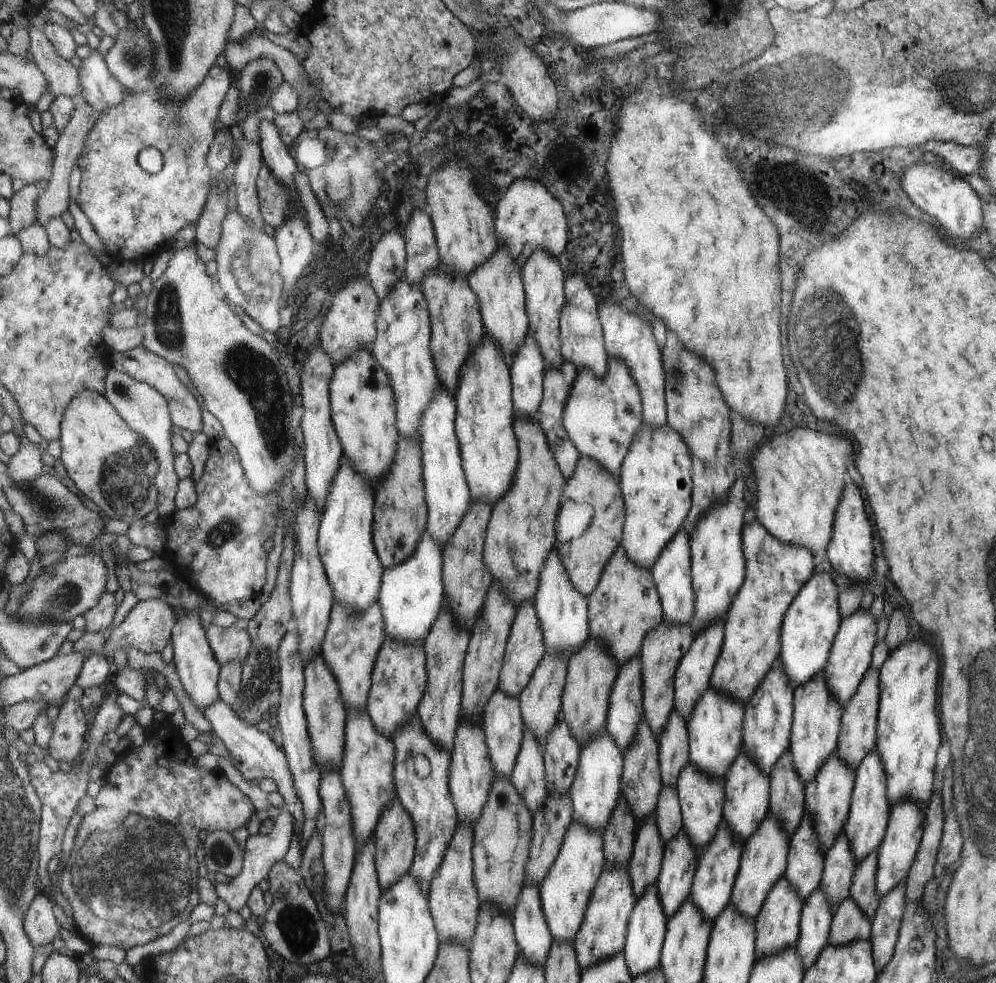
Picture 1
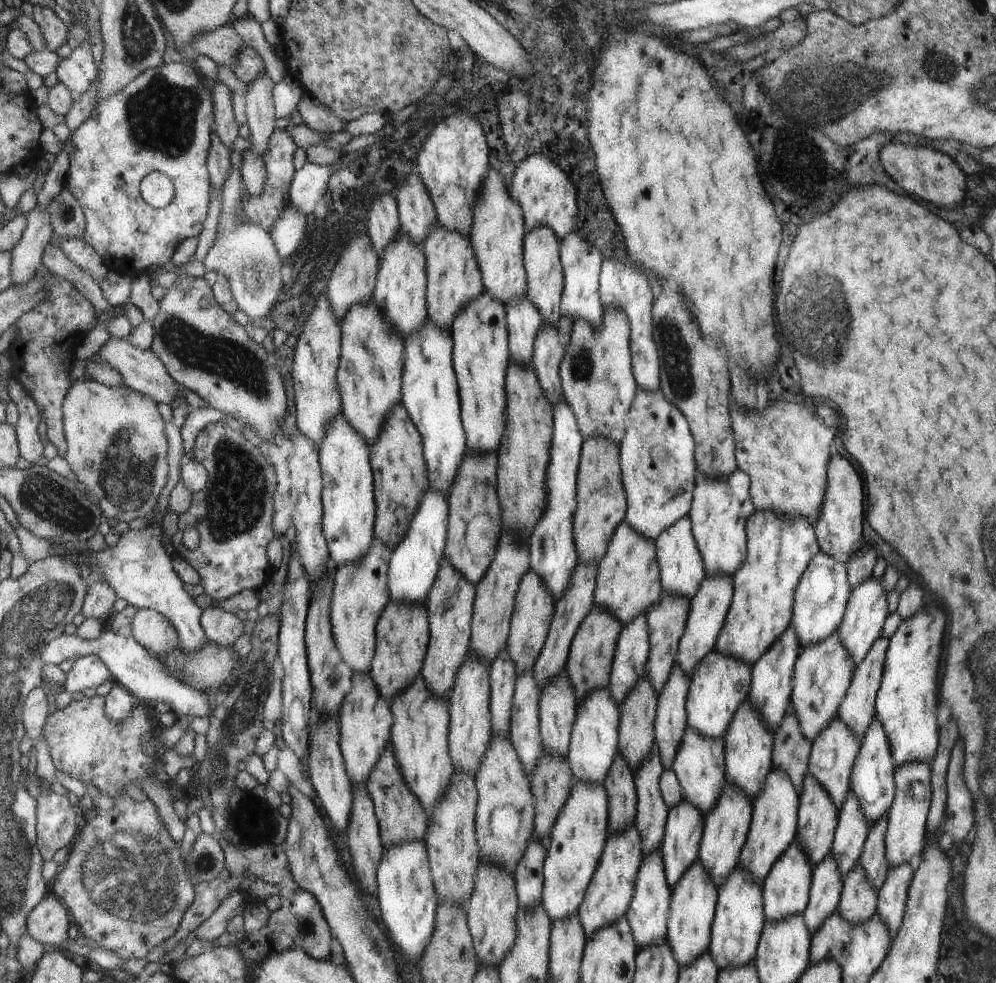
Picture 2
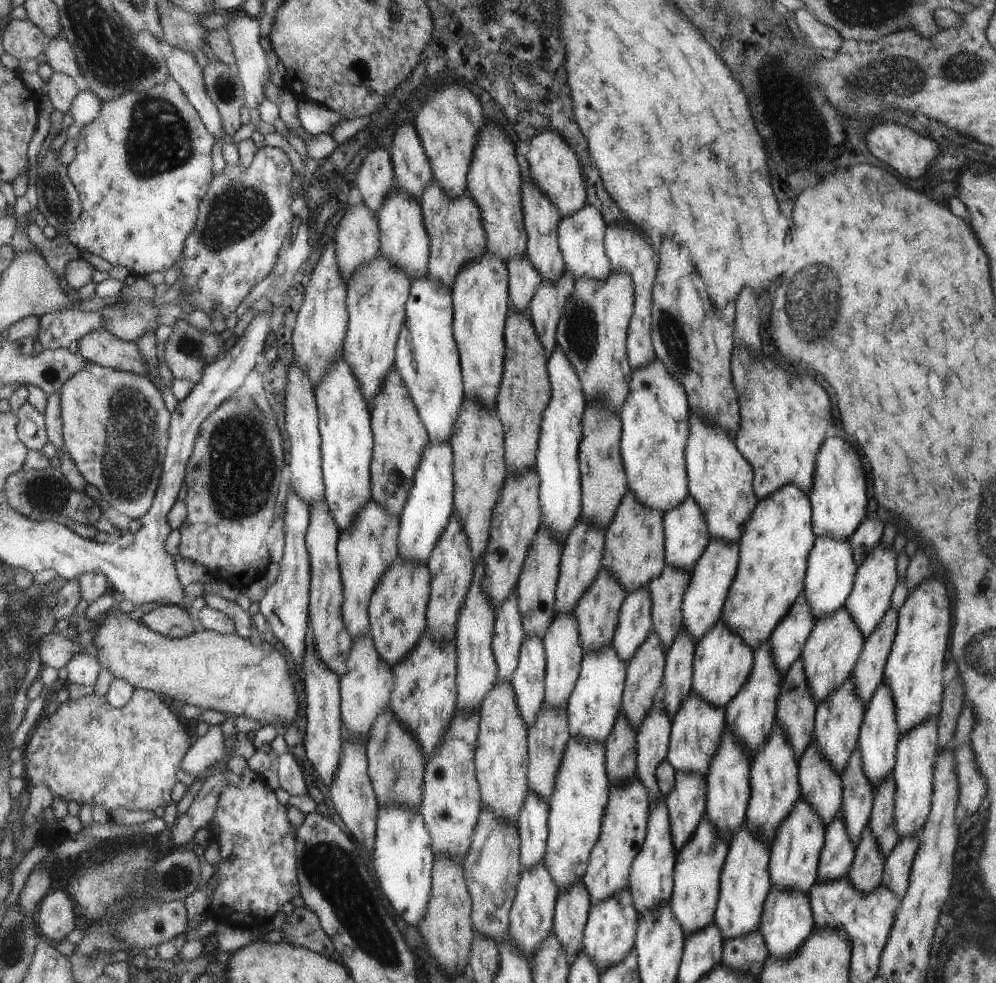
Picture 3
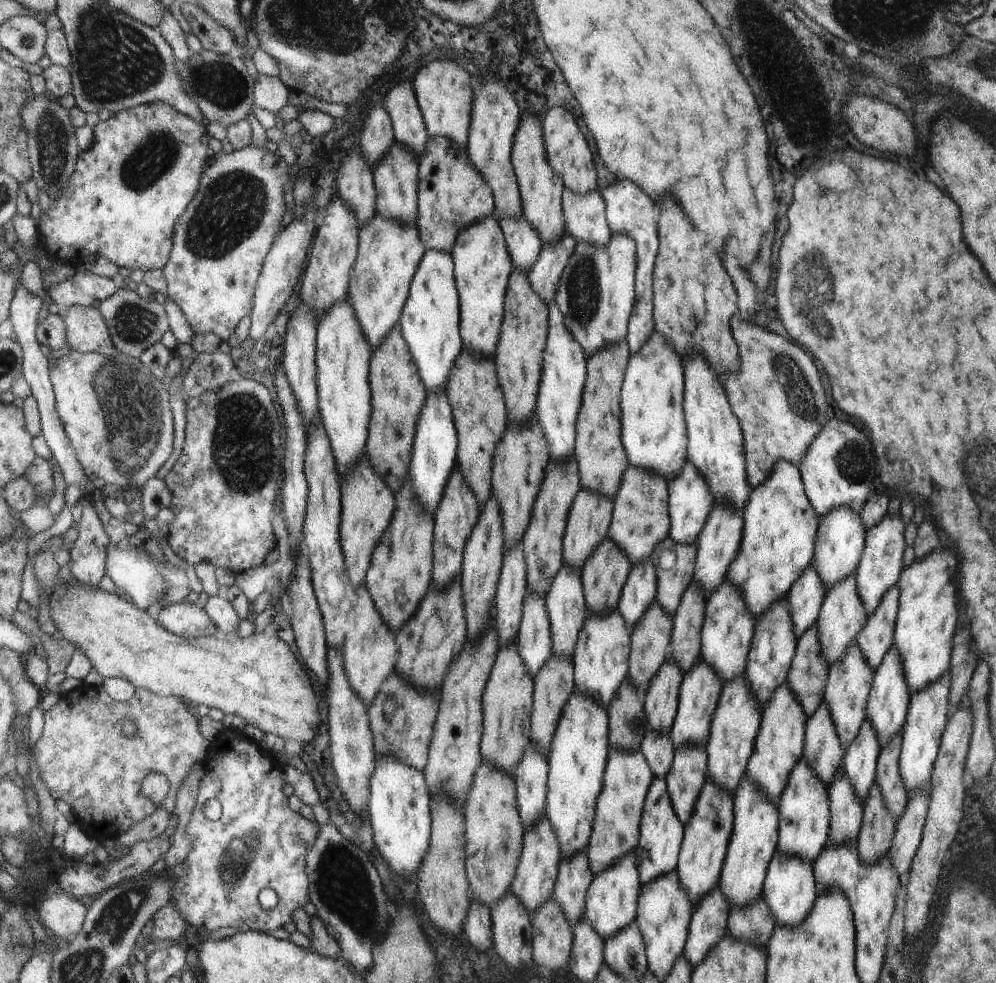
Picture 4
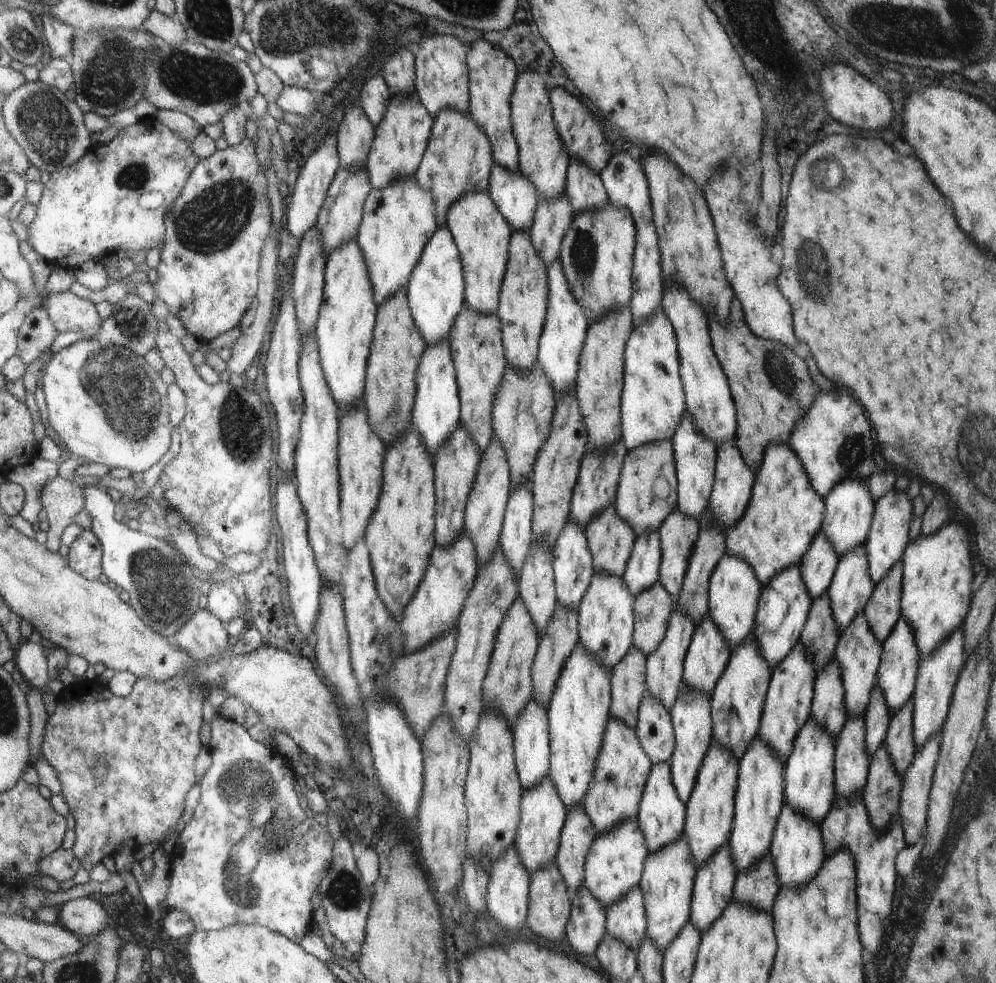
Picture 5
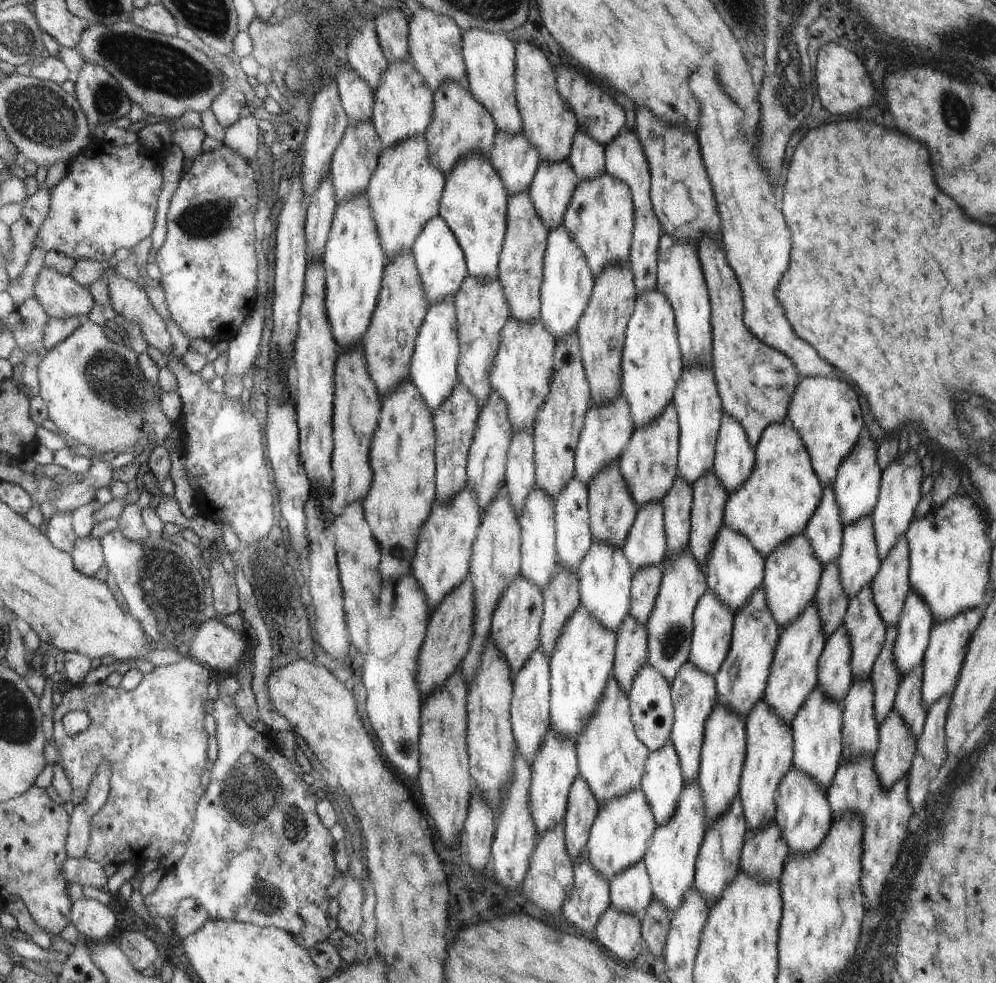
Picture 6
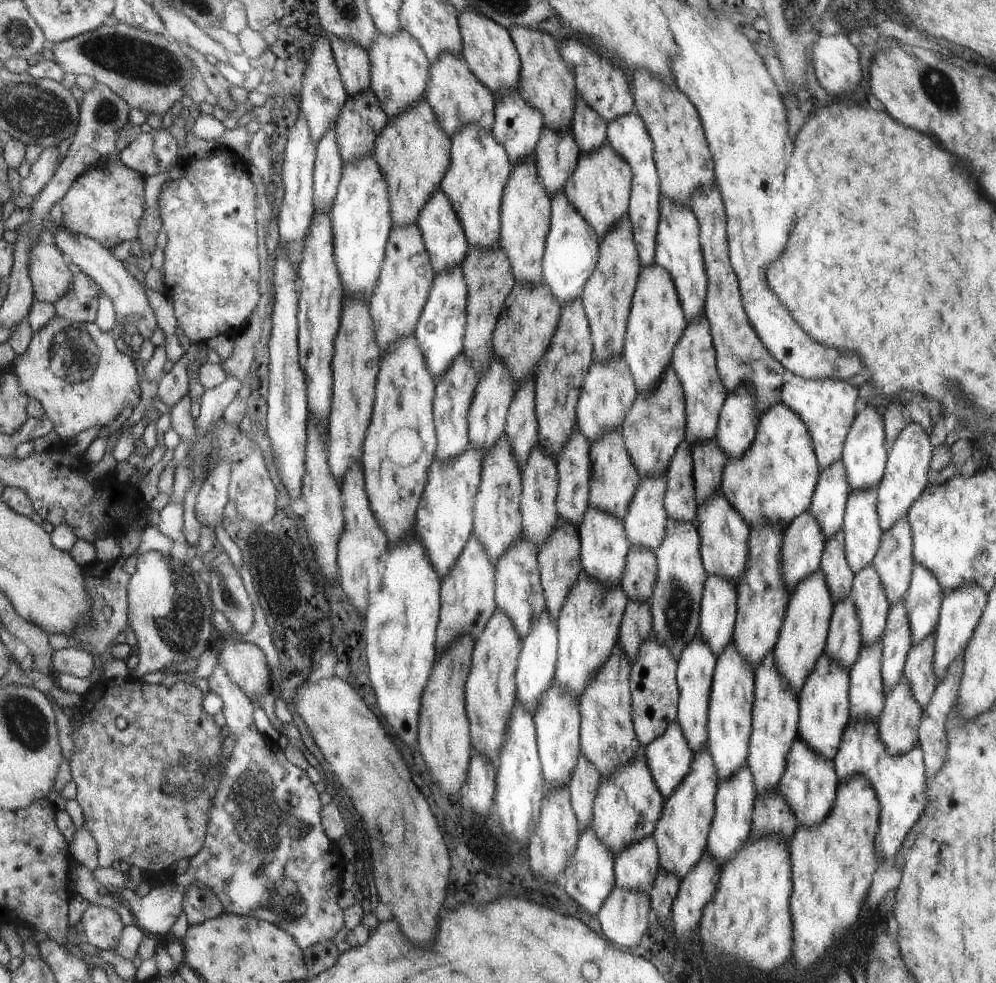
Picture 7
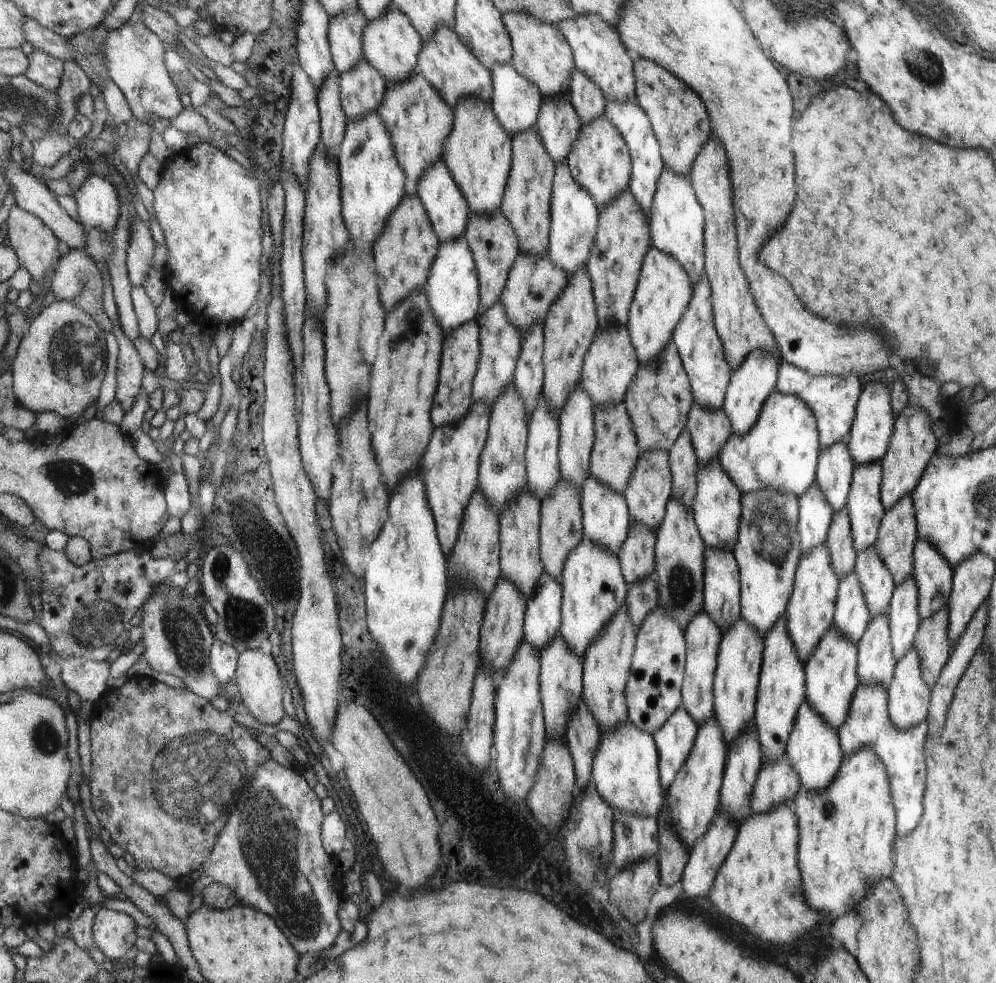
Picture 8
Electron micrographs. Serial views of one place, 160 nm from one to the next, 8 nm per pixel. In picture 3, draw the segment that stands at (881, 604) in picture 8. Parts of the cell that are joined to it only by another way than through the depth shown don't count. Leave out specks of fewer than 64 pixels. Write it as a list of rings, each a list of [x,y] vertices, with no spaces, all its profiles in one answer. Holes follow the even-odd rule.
[[[852,676],[848,677],[830,697],[817,704],[814,743],[819,746],[821,753],[826,756],[833,769],[840,775],[852,751],[857,750],[859,730],[864,720],[864,713],[865,704],[855,691]]]

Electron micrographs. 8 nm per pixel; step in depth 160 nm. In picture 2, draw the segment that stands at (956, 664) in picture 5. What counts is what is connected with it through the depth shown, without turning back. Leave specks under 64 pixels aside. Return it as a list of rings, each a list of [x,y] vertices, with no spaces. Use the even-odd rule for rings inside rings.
[[[910,761],[900,765],[895,773],[896,793],[887,815],[887,831],[885,834],[885,855],[890,868],[898,866],[900,863],[910,862],[910,858],[917,858],[922,852],[924,838],[926,838],[926,816],[930,800],[926,798],[914,798],[912,794],[912,784],[924,784],[926,790],[930,792],[930,764],[928,761]]]

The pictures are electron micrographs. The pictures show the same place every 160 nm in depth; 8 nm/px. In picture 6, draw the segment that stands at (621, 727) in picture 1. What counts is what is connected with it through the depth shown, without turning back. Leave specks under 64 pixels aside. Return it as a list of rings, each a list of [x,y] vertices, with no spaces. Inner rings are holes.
[[[652,501],[637,507],[634,524],[624,539],[622,549],[632,572],[645,566],[662,566],[668,556],[662,502]]]

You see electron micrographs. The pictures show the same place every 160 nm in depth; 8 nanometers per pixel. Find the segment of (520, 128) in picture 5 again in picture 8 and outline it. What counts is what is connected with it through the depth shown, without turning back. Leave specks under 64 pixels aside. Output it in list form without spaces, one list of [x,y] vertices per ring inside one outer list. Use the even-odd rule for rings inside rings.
[[[524,12],[503,14],[503,22],[511,35],[512,65],[522,78],[538,88],[540,96],[545,98],[562,98],[571,88],[572,70],[575,69],[574,52],[557,25],[540,22]]]

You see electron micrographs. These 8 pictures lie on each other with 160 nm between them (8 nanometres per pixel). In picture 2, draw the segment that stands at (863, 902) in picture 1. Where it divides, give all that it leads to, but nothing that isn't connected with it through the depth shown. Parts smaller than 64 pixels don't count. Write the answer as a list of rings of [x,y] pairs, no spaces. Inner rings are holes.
[[[886,812],[870,823],[869,833],[858,860],[858,864],[864,867],[868,880],[876,892],[884,884],[887,872],[890,870],[885,855],[887,818]]]

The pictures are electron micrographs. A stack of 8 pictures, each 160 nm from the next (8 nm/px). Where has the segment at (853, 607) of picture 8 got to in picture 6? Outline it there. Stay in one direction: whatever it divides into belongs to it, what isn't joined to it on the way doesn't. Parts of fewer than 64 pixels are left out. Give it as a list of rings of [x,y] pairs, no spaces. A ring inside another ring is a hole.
[[[847,626],[834,629],[826,636],[826,648],[819,664],[819,686],[833,699],[843,700],[854,684],[852,656],[853,648]]]

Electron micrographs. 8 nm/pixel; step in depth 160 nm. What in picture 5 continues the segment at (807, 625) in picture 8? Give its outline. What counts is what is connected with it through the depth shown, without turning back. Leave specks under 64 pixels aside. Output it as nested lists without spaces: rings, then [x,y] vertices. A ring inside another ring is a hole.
[[[798,643],[782,662],[771,672],[770,689],[767,691],[766,704],[762,707],[763,718],[759,726],[759,737],[764,739],[786,764],[787,756],[792,752],[793,740],[796,733],[810,716],[812,702],[812,688],[814,687],[814,666],[810,654],[804,646]]]

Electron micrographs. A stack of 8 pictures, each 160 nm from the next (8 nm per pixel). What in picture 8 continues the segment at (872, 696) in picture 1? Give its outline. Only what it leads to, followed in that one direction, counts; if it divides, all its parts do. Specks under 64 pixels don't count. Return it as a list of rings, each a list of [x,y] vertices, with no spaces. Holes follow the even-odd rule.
[[[912,494],[902,498],[883,514],[879,538],[875,542],[881,559],[893,574],[896,584],[915,570],[916,523]]]

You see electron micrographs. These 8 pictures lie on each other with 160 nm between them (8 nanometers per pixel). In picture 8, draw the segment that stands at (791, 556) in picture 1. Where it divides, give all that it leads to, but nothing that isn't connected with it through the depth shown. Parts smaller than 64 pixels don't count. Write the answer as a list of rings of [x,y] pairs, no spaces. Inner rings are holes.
[[[775,390],[763,405],[754,428],[743,435],[731,434],[720,449],[718,460],[741,494],[770,487],[800,498],[815,481],[820,452],[820,434],[813,410],[798,395]]]

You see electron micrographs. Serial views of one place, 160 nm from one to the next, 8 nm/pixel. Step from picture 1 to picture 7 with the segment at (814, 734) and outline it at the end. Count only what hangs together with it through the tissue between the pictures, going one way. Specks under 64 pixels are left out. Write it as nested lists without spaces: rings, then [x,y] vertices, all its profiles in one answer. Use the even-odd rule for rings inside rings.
[[[877,486],[870,490],[853,490],[847,500],[846,520],[843,522],[844,552],[850,570],[854,574],[873,564],[883,541],[880,530]]]

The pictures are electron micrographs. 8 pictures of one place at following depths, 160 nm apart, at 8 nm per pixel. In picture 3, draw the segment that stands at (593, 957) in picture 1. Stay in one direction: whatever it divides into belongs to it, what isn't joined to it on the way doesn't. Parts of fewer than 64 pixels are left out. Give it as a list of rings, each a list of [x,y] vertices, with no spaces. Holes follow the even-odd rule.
[[[636,774],[623,785],[612,785],[612,802],[607,802],[608,814],[603,816],[604,834],[599,836],[600,846],[596,846],[596,850],[591,850],[592,862],[588,861],[588,874],[581,878],[591,894],[592,905],[628,887],[631,864],[645,839],[649,804],[649,790]]]

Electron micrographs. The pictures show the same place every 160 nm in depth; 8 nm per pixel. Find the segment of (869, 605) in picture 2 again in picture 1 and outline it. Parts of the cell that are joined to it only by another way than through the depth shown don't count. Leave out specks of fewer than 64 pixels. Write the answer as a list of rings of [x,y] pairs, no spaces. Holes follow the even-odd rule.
[[[860,608],[849,617],[843,618],[825,666],[827,686],[831,690],[832,696],[843,708],[846,708],[848,700],[857,691],[864,673],[870,666],[870,654],[872,654],[874,646],[876,646],[876,620],[868,609]]]

